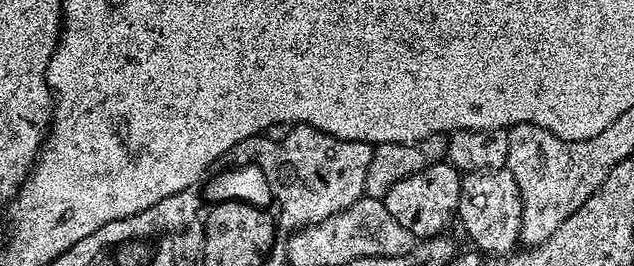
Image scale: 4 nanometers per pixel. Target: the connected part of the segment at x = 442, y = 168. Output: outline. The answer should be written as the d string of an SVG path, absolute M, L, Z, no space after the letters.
M444 160L421 172L413 172L413 176L405 176L405 180L393 184L381 200L385 208L389 208L393 220L397 220L401 228L409 228L416 240L433 238L444 233L448 229L446 226L458 215L462 183L460 171Z

